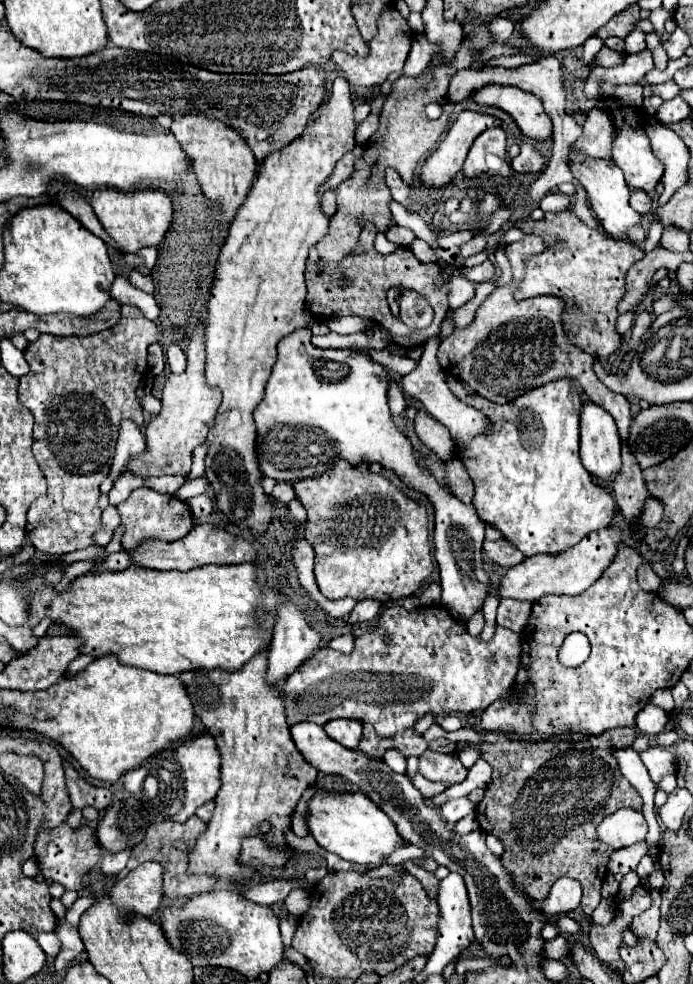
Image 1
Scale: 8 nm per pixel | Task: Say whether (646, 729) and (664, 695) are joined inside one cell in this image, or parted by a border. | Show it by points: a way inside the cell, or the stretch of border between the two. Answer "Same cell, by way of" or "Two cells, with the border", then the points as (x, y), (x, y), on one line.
Two cells, with the border (649, 703), (658, 706), (659, 708), (661, 708), (661, 710), (664, 710), (665, 712), (668, 712), (672, 715)

